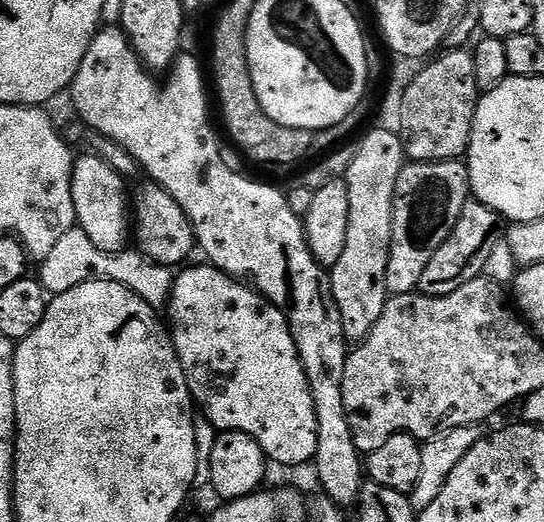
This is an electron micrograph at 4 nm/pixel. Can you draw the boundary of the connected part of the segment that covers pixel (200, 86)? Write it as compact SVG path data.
M100 27L99 33L93 38L93 42L89 46L89 50L85 54L85 58L81 62L81 70L77 70L75 80L71 83L69 89L69 97L75 103L75 108L79 111L79 116L104 140L111 140L115 144L121 145L129 155L131 155L136 165L140 169L143 168L148 172L150 179L156 184L160 184L163 189L169 194L173 194L173 198L181 206L181 210L185 210L185 214L191 219L191 223L195 225L195 238L198 247L203 248L203 252L208 256L210 267L220 268L227 276L232 276L233 279L240 281L255 289L259 295L264 296L270 304L275 305L276 308L281 309L284 318L287 319L289 330L293 334L293 342L299 351L299 357L303 363L303 369L307 375L307 381L311 387L313 394L313 406L317 414L317 450L315 451L315 458L313 461L313 469L319 475L319 484L323 487L322 495L326 499L334 502L336 506L344 506L343 504L354 505L359 499L359 492L363 489L365 483L365 464L361 459L361 454L357 450L357 446L353 442L353 434L349 426L349 418L345 414L345 398L341 398L341 378L345 378L345 362L347 361L347 354L349 351L349 341L343 323L339 317L339 311L335 305L335 299L331 293L330 287L325 286L325 272L319 267L318 262L313 258L313 254L307 245L307 233L305 231L304 221L297 215L293 214L293 210L289 210L289 202L286 195L281 191L278 192L271 184L258 184L255 180L246 180L239 172L234 172L233 169L227 168L227 164L223 161L223 152L219 149L219 140L215 137L215 132L211 129L211 120L207 117L207 96L209 100L209 84L203 81L203 72L199 69L199 64L191 56L186 54L180 55L176 59L169 75L166 77L167 85L162 88L158 84L156 77L148 72L143 66L143 61L140 60L137 53L131 48L131 43L127 40L127 35L123 33L122 27Z

